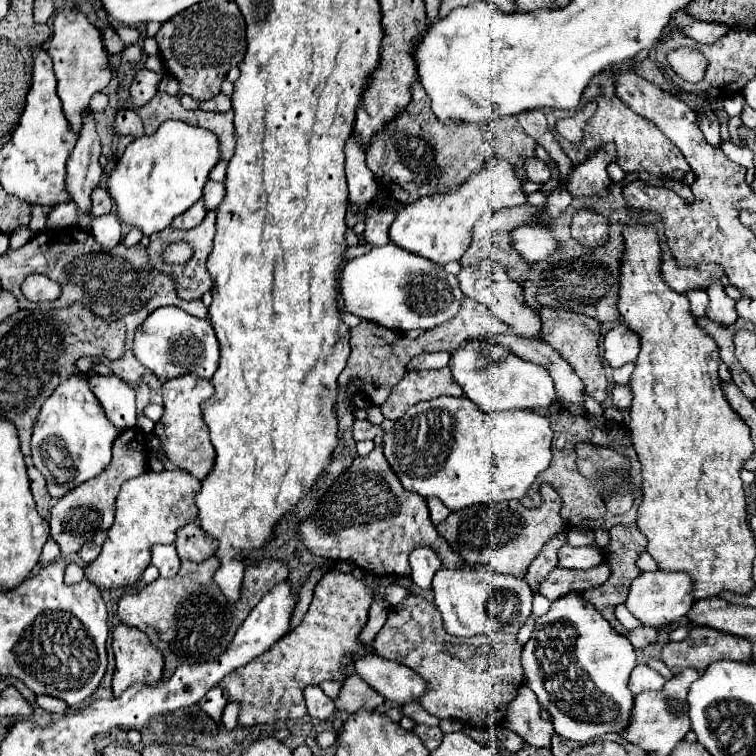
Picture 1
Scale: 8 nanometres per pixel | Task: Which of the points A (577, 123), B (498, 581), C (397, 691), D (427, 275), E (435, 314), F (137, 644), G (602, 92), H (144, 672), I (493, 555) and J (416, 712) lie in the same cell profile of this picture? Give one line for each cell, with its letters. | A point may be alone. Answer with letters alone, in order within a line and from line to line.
A
B
C
D E
F H
G
I
J

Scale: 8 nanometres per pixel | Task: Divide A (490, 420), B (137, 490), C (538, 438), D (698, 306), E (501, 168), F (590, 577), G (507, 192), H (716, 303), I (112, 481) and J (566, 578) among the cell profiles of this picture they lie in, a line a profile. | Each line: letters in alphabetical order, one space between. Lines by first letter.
A C
B
D
E G
F J
H
I

